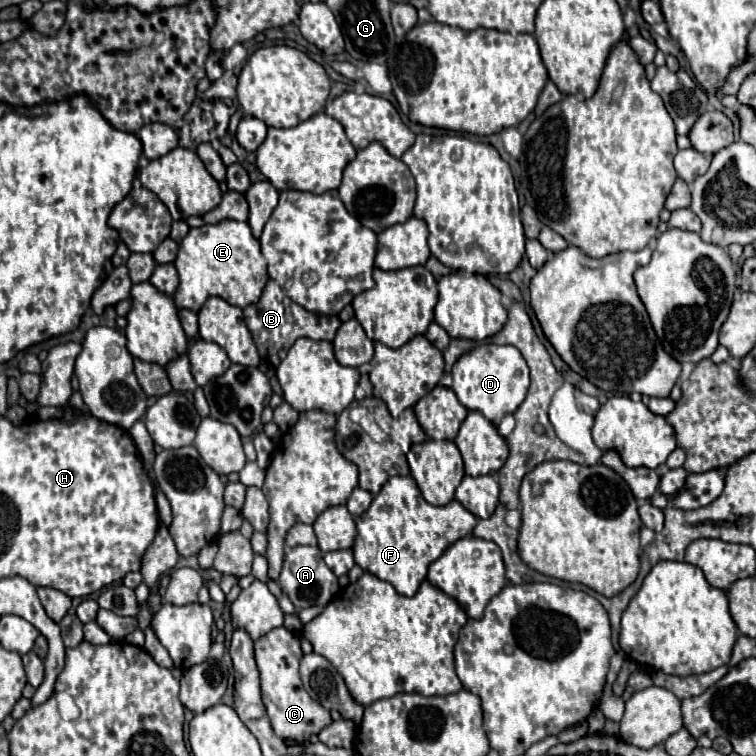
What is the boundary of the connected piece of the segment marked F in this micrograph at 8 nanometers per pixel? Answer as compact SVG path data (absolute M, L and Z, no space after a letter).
M412 476L390 478L374 496L370 508L354 522L358 530L352 548L356 564L364 572L390 582L404 596L414 596L426 578L428 566L454 542L470 536L476 526L476 518L456 500L446 506L428 504Z

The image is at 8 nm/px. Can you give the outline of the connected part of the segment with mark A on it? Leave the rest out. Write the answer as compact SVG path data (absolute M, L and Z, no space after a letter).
M318 546L290 548L284 556L284 566L282 566L278 582L284 588L284 592L290 596L296 610L302 610L308 606L326 606L338 590L338 578L324 564L324 558L322 558L322 552Z

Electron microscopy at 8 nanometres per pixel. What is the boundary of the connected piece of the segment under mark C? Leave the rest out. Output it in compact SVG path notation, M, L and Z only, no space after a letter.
M284 628L272 630L266 634L266 638L260 638L254 644L256 650L256 664L260 670L260 686L262 686L262 700L272 724L272 730L282 740L296 740L296 742L308 742L312 734L318 734L322 728L332 724L330 712L318 706L304 690L300 674L298 674L298 662L302 658L300 638Z

